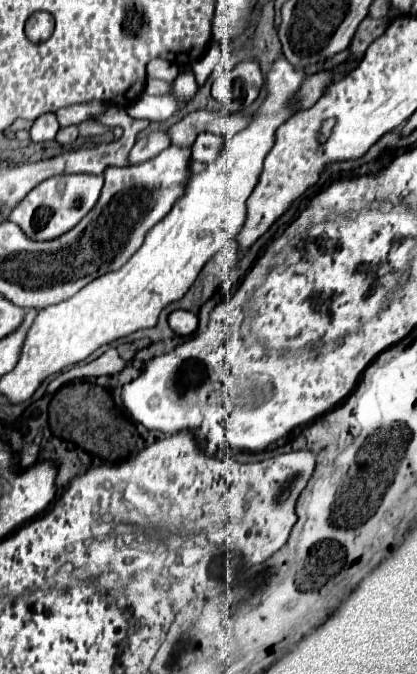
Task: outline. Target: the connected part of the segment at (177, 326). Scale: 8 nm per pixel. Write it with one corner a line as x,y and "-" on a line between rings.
173,310
169,314
169,326
173,328
175,334
181,336
189,336
195,332
197,328
197,314
187,312
187,310

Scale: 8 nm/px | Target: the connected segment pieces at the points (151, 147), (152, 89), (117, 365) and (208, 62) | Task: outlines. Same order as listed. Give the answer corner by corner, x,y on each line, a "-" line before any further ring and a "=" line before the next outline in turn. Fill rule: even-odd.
153,132
153,134
147,134
143,138
139,138
135,142
135,146
131,148
129,152
129,164
141,164
141,162
147,162
151,160
153,156
157,156
159,152
163,152
167,146
169,146
169,138
165,132
=
149,78
149,80
147,80
147,86
145,86
145,92
147,92
147,94
165,94
165,92
169,92
169,88
171,88
169,82
=
109,348
107,352
103,352
99,358
95,358
93,362
85,364
85,366
79,366
79,368
71,368
67,372
61,372
53,384
53,388
69,382
69,380
75,380
75,378
85,378
85,376
107,376
107,374
117,374
121,372
125,366
125,360
117,354
115,348
=
213,39
209,44
209,48
203,53
203,56
191,65
193,72
196,73
196,80
199,87
205,83
216,63
218,63
219,58
219,41

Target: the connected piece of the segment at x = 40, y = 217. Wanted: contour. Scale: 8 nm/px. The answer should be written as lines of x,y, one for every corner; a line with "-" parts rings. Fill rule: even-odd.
61,174
57,178
49,178
25,196
25,200
9,214
9,220
33,240
57,238
71,230
95,206
101,188
103,178
95,174

